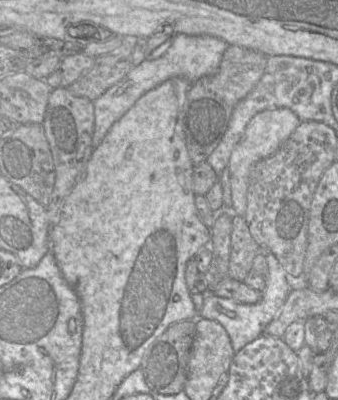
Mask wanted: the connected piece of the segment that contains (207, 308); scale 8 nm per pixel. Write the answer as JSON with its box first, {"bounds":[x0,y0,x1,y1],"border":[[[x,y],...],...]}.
{"bounds":[199,247,291,353],"border":[[[261,247],[262,254],[268,265],[268,273],[265,276],[265,289],[261,292],[261,299],[255,304],[242,304],[237,301],[216,296],[213,293],[204,294],[204,304],[199,318],[218,322],[227,332],[235,353],[239,352],[250,342],[264,334],[265,327],[276,317],[284,306],[291,291],[286,279],[286,271],[279,263],[276,256],[267,247]]]}

